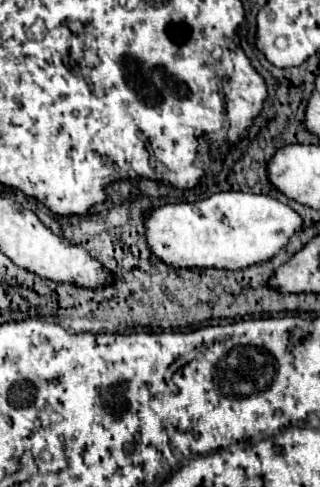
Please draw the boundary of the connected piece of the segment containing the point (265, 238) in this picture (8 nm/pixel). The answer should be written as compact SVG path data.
M220 192L202 202L166 204L150 210L146 240L150 250L172 268L242 270L272 260L302 228L302 216L272 196Z

